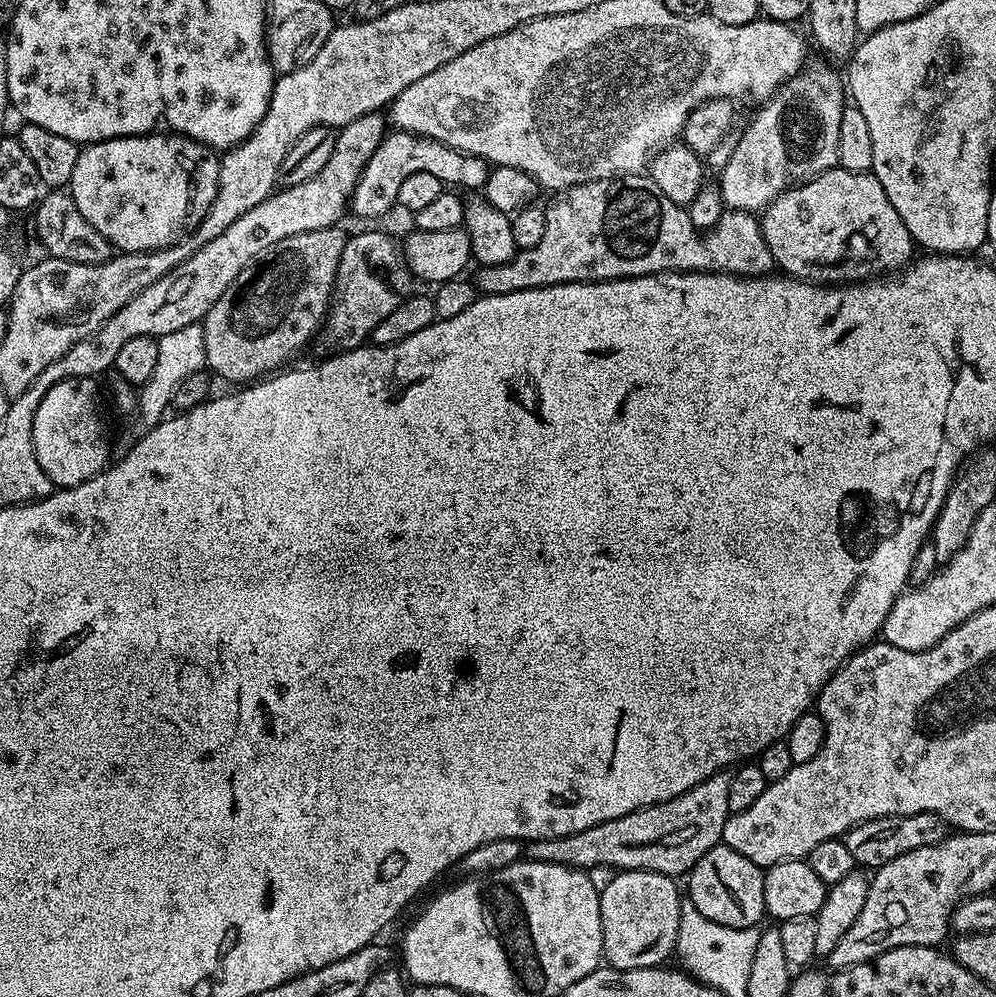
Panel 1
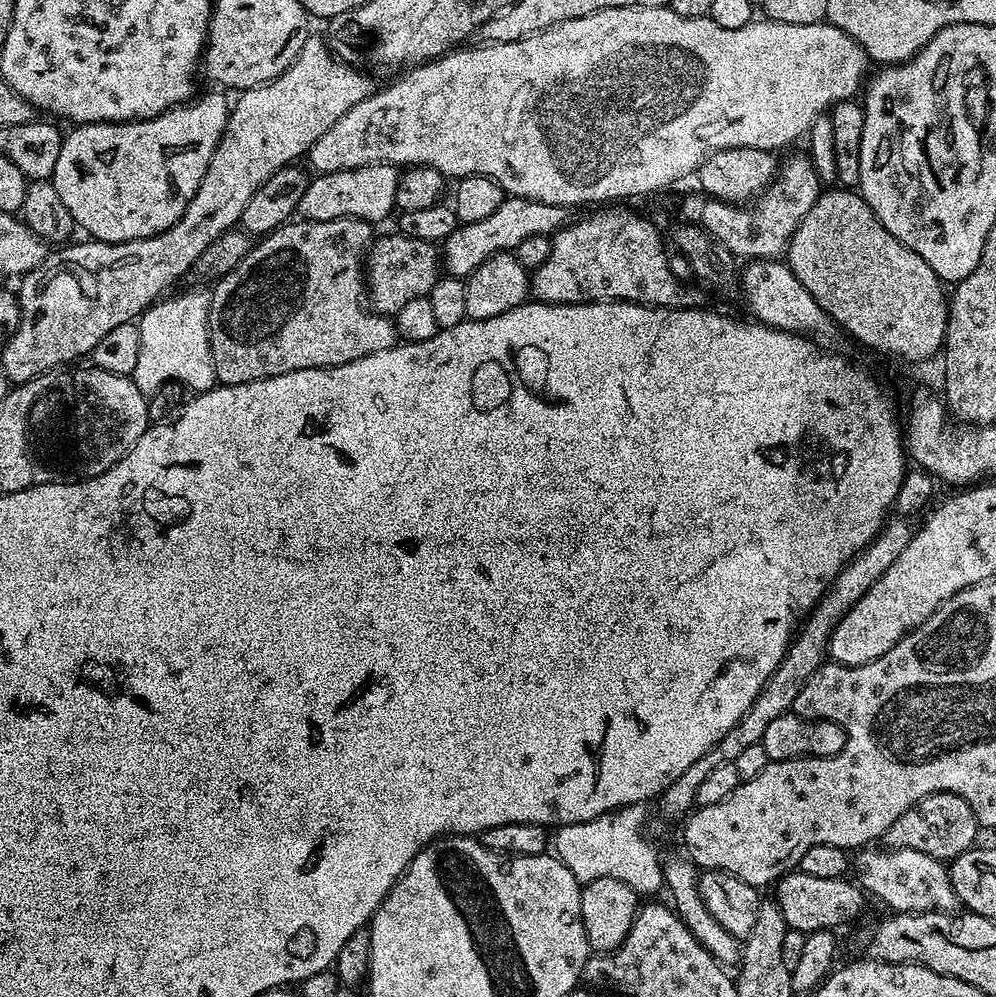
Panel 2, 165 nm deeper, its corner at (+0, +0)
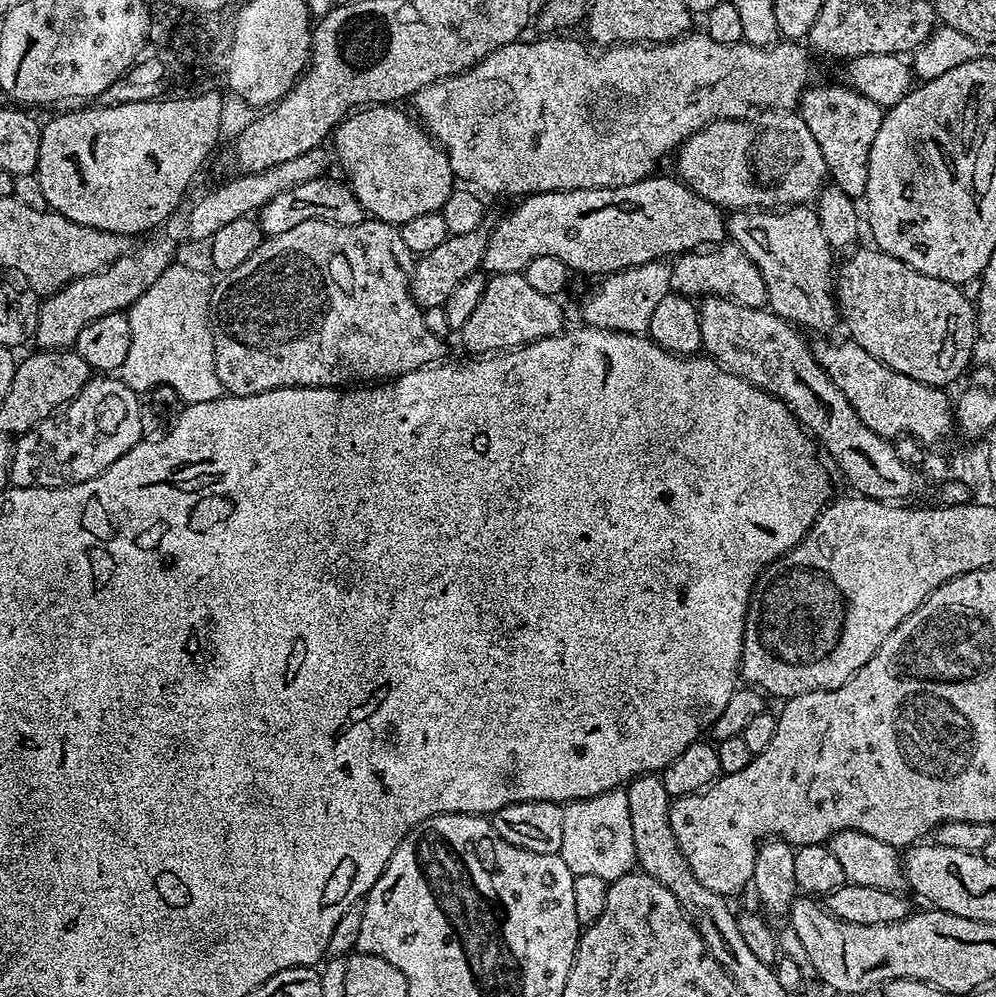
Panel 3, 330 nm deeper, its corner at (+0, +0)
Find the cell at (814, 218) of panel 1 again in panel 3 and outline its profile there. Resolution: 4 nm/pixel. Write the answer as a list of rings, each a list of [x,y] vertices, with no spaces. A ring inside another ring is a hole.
[[[875,247],[860,248],[844,265],[839,265],[838,275],[834,280],[834,299],[838,305],[838,316],[848,327],[847,335],[855,344],[862,346],[862,350],[866,350],[866,354],[870,354],[874,358],[878,358],[878,362],[882,362],[886,366],[890,366],[890,370],[894,370],[898,374],[906,374],[906,378],[912,378],[922,384],[929,384],[931,388],[944,388],[948,386],[951,380],[956,380],[964,372],[964,367],[969,367],[972,358],[972,347],[976,341],[976,310],[971,299],[964,297],[965,289],[959,284],[951,284],[945,280],[938,278],[930,278],[923,276],[922,273],[903,264],[901,260],[895,260],[893,256],[887,256],[885,252],[877,250]]]

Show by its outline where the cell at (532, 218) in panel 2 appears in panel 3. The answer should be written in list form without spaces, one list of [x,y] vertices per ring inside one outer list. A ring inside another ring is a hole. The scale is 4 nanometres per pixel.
[[[653,174],[644,180],[634,182],[630,186],[618,186],[617,188],[579,188],[573,192],[533,192],[531,196],[523,197],[520,204],[513,210],[509,216],[504,216],[496,224],[496,229],[489,231],[488,245],[485,246],[482,268],[485,273],[501,276],[511,272],[523,273],[525,266],[534,262],[534,258],[558,258],[573,273],[576,272],[602,272],[609,274],[624,271],[630,267],[642,266],[643,263],[649,263],[651,260],[663,261],[665,258],[675,258],[685,252],[703,249],[705,246],[715,245],[723,241],[726,236],[726,220],[719,207],[713,206],[709,201],[704,200],[696,192],[692,191],[687,185],[679,179],[670,180],[661,174]]]

